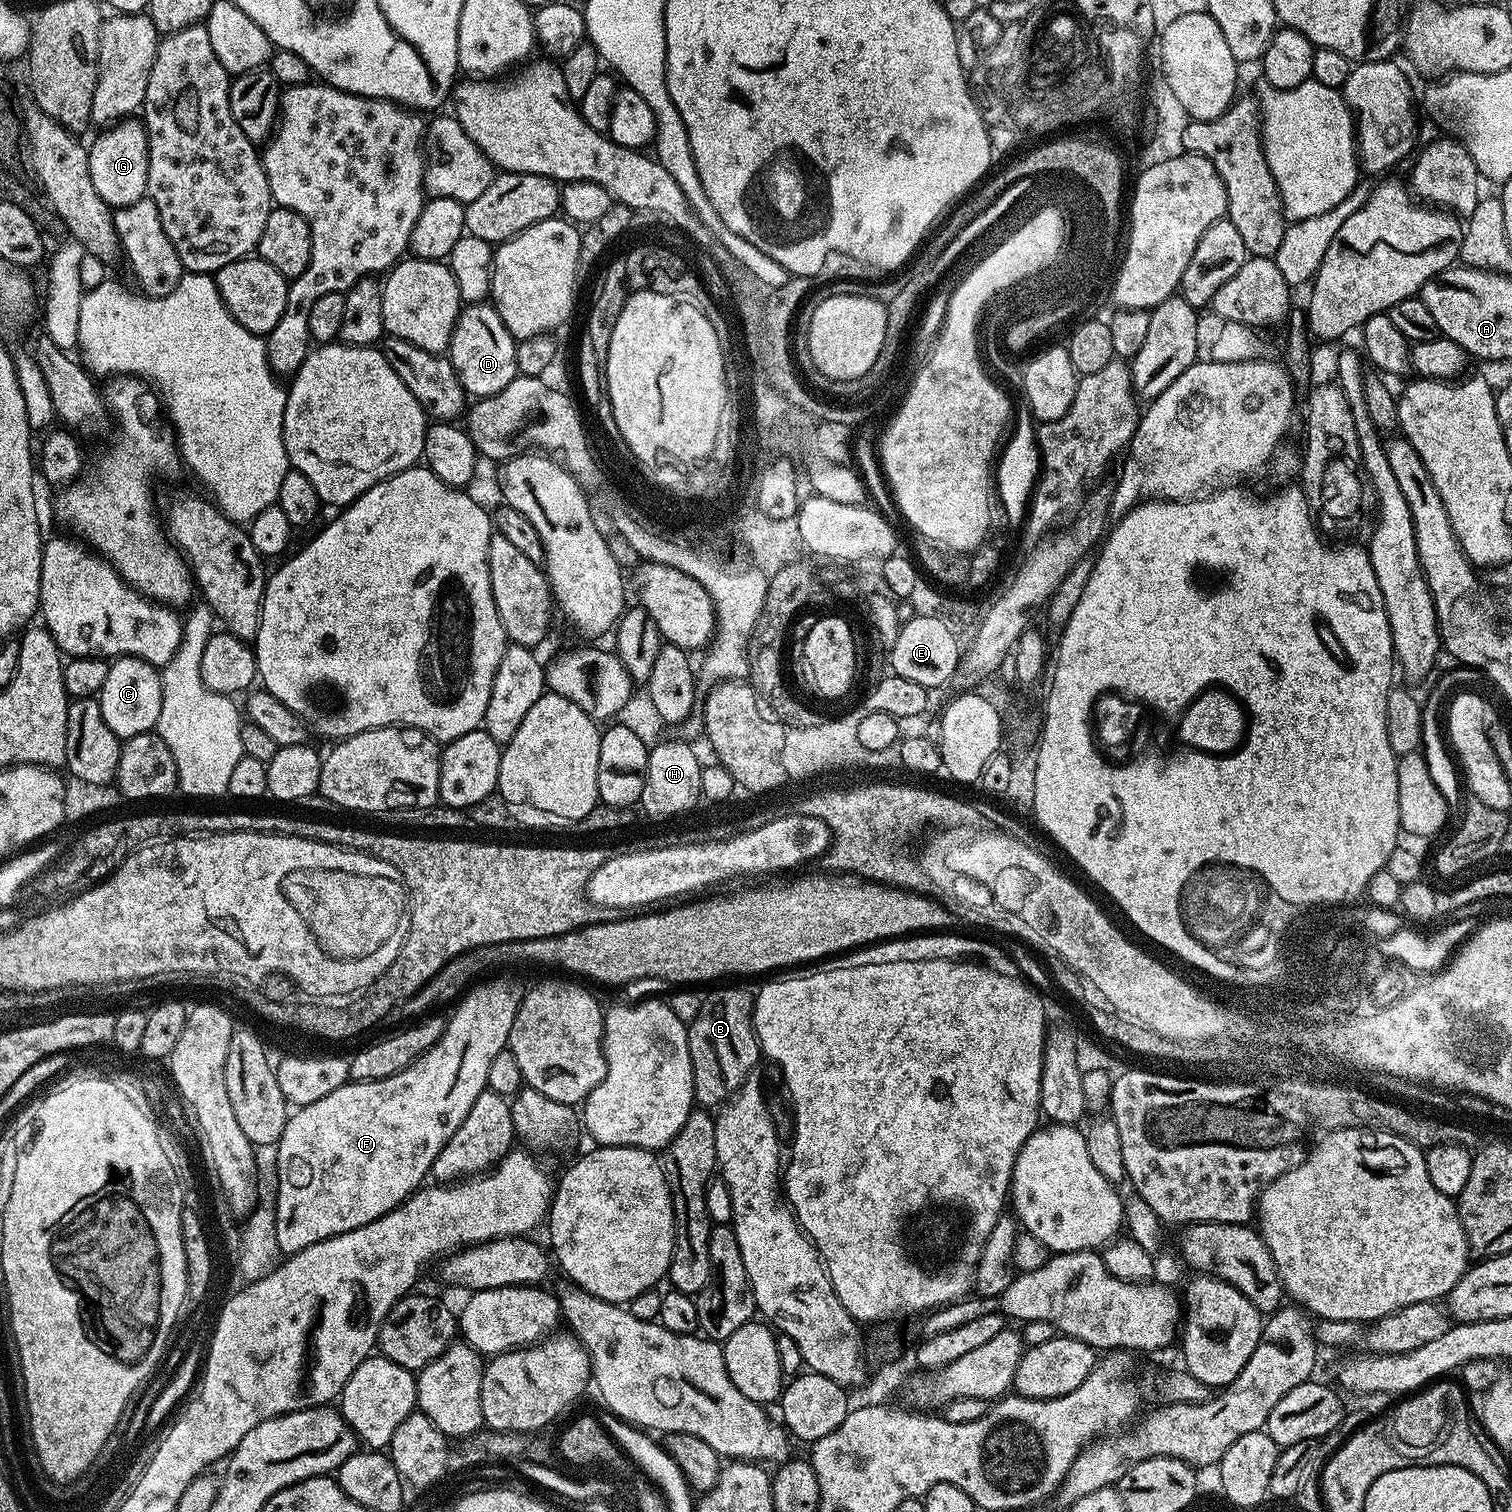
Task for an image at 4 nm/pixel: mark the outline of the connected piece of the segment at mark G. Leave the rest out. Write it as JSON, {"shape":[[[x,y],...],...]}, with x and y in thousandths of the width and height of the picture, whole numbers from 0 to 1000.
{"shape":[[[85,78],[69,84],[67,87],[69,88],[58,97],[60,118],[74,139],[96,132],[98,126],[98,87],[95,81],[89,80]]]}

